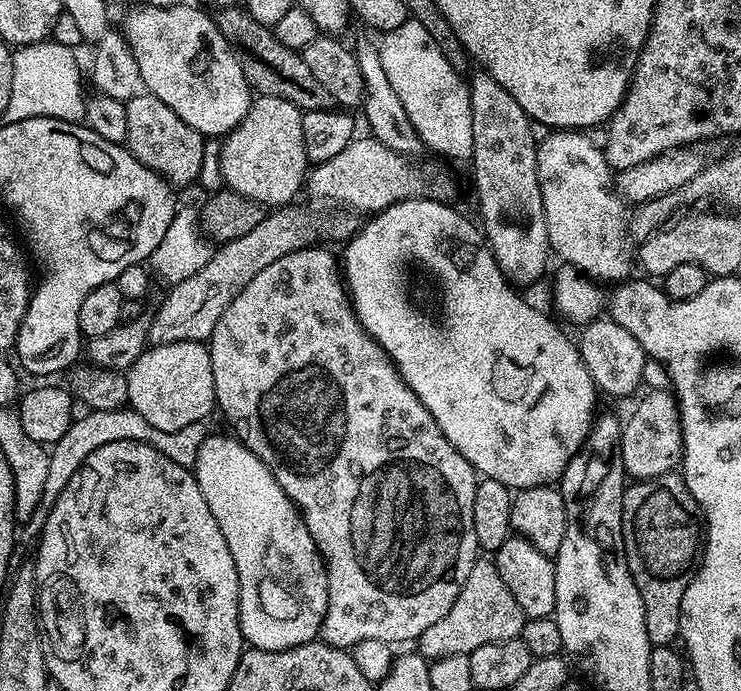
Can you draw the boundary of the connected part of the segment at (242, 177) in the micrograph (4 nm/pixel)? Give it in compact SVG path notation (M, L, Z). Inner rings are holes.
M257 95L252 105L246 110L242 122L234 126L234 130L223 137L220 148L220 176L225 180L227 191L237 192L254 202L265 206L288 206L306 184L310 171L310 161L306 154L306 142L302 142L302 118L304 113L294 102L286 102L286 98Z

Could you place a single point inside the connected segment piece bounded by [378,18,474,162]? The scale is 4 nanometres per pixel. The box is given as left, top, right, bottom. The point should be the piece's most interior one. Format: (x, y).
(436, 99)

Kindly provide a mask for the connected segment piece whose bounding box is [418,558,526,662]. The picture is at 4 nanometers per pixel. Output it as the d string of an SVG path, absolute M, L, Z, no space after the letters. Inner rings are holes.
M477 558L470 570L470 578L466 578L458 598L454 598L454 606L450 606L434 626L422 630L418 651L429 662L450 658L450 654L467 657L478 650L478 646L517 639L525 619L522 606L518 606L518 602L514 602L514 594L506 590L506 582L502 582L502 574L498 574L495 563L488 558Z

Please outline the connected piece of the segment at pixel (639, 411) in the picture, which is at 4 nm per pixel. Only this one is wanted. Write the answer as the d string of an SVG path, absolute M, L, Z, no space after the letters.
M671 391L648 392L636 404L636 409L623 421L620 430L620 453L624 471L633 481L658 478L673 471L681 463L684 439L680 429L680 408Z

